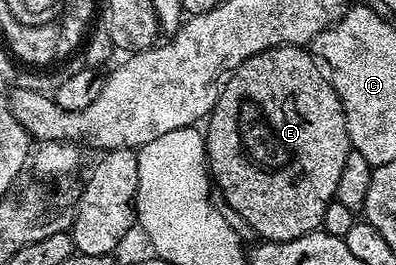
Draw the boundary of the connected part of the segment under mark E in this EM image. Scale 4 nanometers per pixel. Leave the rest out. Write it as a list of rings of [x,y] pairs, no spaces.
[[[282,44],[280,48],[265,50],[253,58],[249,58],[236,72],[232,72],[231,79],[223,87],[223,93],[219,96],[217,106],[211,111],[210,117],[206,121],[205,139],[207,142],[207,167],[218,195],[219,192],[223,195],[224,202],[259,235],[259,238],[264,241],[275,240],[276,242],[296,240],[305,234],[316,231],[322,225],[325,210],[335,199],[337,182],[341,179],[345,158],[353,151],[351,139],[347,133],[347,119],[343,113],[343,103],[339,101],[338,94],[323,75],[323,70],[319,67],[315,57],[306,47],[294,44]]]

